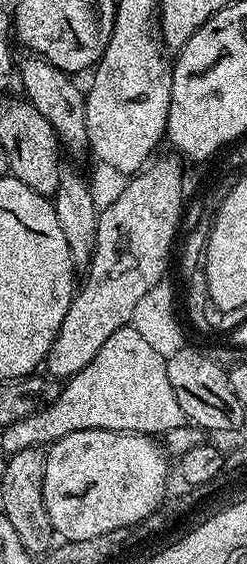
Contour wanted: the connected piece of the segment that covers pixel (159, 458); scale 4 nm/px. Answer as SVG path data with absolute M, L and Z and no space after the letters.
M77 430L73 434L65 434L65 438L55 441L46 449L47 461L45 462L45 482L43 493L45 494L45 510L49 510L51 527L56 533L59 532L64 541L94 538L97 535L109 534L110 531L117 531L119 528L127 528L135 525L139 520L147 519L153 514L160 503L162 503L167 492L167 460L169 456L162 447L155 445L156 441L149 436L140 436L137 432L114 432L113 430Z

